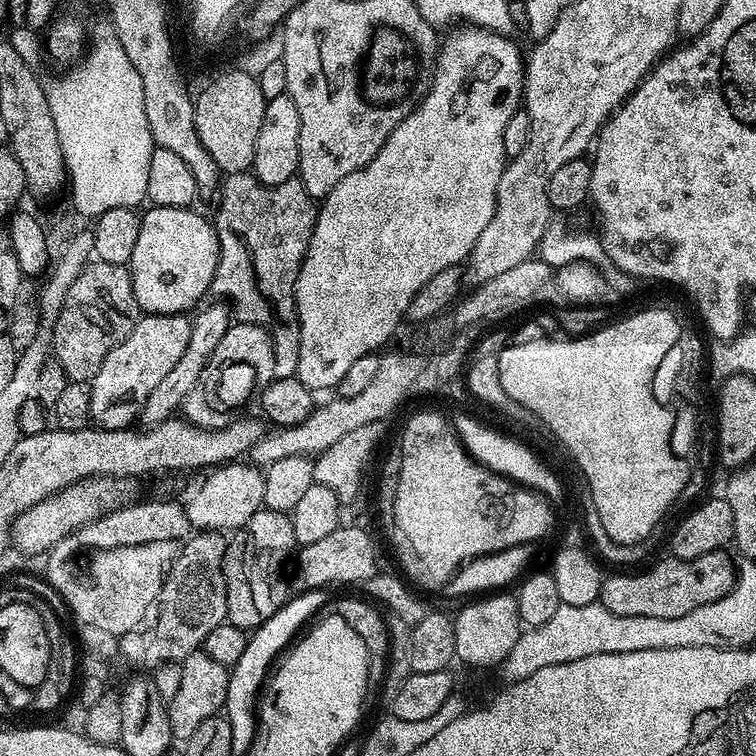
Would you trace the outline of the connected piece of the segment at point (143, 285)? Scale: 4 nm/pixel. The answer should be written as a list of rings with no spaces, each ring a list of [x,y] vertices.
[[[155,206],[149,207],[149,212],[146,211],[140,218],[140,229],[138,230],[138,243],[134,245],[134,254],[130,261],[130,271],[132,274],[132,289],[134,290],[134,298],[138,302],[141,313],[153,316],[154,314],[174,314],[175,312],[184,314],[189,310],[191,304],[199,305],[201,301],[209,295],[212,287],[212,279],[216,273],[216,268],[220,265],[220,243],[216,237],[215,227],[204,216],[199,216],[196,210],[192,208],[158,208]]]

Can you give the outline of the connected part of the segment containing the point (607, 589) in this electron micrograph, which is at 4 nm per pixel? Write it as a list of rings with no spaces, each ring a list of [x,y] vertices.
[[[727,551],[711,552],[702,558],[660,560],[649,572],[627,576],[620,570],[617,576],[605,575],[598,603],[606,606],[610,614],[622,614],[630,618],[682,618],[699,608],[701,604],[718,602],[736,585],[737,565],[727,556]]]

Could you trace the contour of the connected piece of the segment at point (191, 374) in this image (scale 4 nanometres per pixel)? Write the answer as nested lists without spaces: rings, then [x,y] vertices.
[[[205,303],[199,309],[201,312],[197,316],[191,317],[192,329],[182,358],[178,358],[174,370],[170,370],[170,374],[166,374],[166,378],[162,378],[162,382],[158,382],[158,387],[150,393],[150,398],[146,398],[146,406],[142,406],[139,418],[139,423],[144,428],[153,428],[162,422],[173,419],[183,409],[186,394],[190,394],[190,390],[194,390],[194,382],[198,382],[198,374],[202,374],[210,354],[214,354],[218,342],[222,342],[226,330],[230,327],[230,312],[223,303],[212,303],[216,304]]]

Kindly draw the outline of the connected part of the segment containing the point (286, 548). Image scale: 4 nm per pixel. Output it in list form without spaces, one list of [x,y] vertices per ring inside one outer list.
[[[261,510],[231,533],[228,549],[224,555],[224,581],[226,582],[227,623],[245,630],[253,630],[266,622],[275,611],[290,599],[290,584],[284,581],[284,563],[293,555],[297,547],[291,515],[283,512]]]

